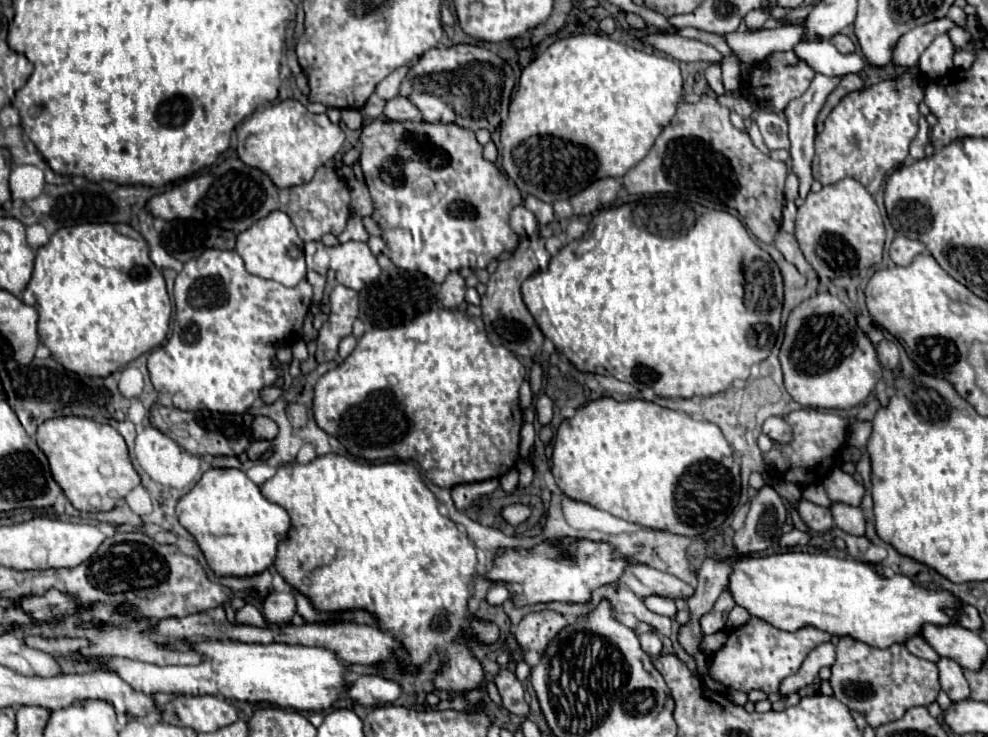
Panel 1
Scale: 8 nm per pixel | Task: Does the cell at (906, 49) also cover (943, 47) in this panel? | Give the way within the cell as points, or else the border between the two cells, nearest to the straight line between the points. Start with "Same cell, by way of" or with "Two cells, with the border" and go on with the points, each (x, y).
Two cells, with the border (918, 65), (921, 54), (923, 54), (923, 52), (933, 43), (933, 40), (935, 40), (935, 38), (937, 36), (940, 36), (941, 34), (948, 33)

